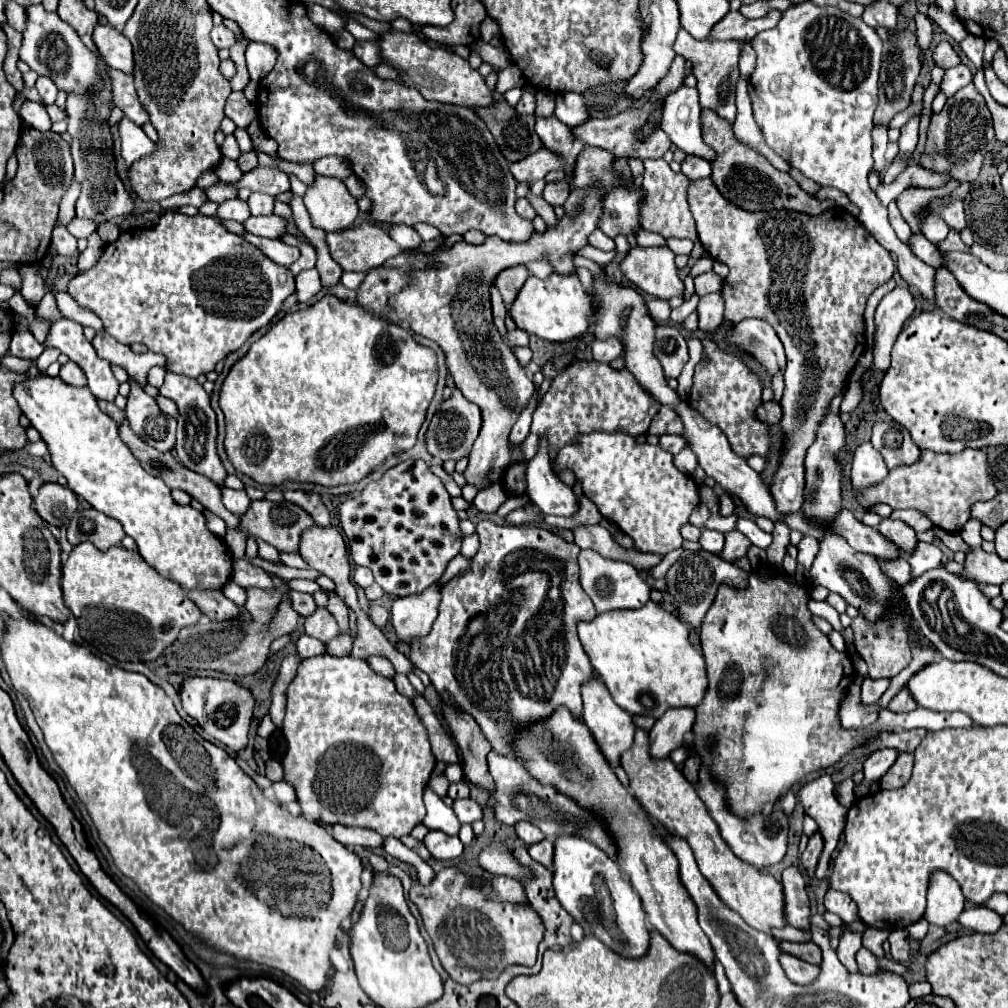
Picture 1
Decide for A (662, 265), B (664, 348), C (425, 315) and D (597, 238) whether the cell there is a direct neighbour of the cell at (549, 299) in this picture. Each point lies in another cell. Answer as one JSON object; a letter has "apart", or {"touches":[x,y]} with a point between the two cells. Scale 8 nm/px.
{"A":"apart","B":"apart","C":{"touches":[564,273]},"D":"apart"}

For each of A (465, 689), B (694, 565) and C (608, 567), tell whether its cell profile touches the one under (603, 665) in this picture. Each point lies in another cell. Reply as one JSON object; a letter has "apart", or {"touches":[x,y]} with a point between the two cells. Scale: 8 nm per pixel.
{"A":{"touches":[581,641]},"B":{"touches":[682,620]},"C":{"touches":[623,608]}}

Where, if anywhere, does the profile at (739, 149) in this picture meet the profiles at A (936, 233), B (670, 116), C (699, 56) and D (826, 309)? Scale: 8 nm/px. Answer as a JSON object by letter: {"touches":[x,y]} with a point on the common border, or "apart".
{"A":"apart","B":{"touches":[703,139]},"C":{"touches":[718,115]},"D":{"touches":[763,210]}}

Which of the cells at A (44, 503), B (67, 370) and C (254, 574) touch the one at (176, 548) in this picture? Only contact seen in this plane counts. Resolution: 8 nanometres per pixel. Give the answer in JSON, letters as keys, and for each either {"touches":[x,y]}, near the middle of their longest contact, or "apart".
{"A":{"touches":[72,490]},"B":{"touches":[69,383]},"C":{"touches":[231,568]}}

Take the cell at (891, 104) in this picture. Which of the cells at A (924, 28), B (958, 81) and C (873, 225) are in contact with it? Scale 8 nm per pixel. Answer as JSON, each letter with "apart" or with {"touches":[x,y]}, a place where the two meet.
{"A":{"touches":[918,42]},"B":"apart","C":{"touches":[877,83]}}

